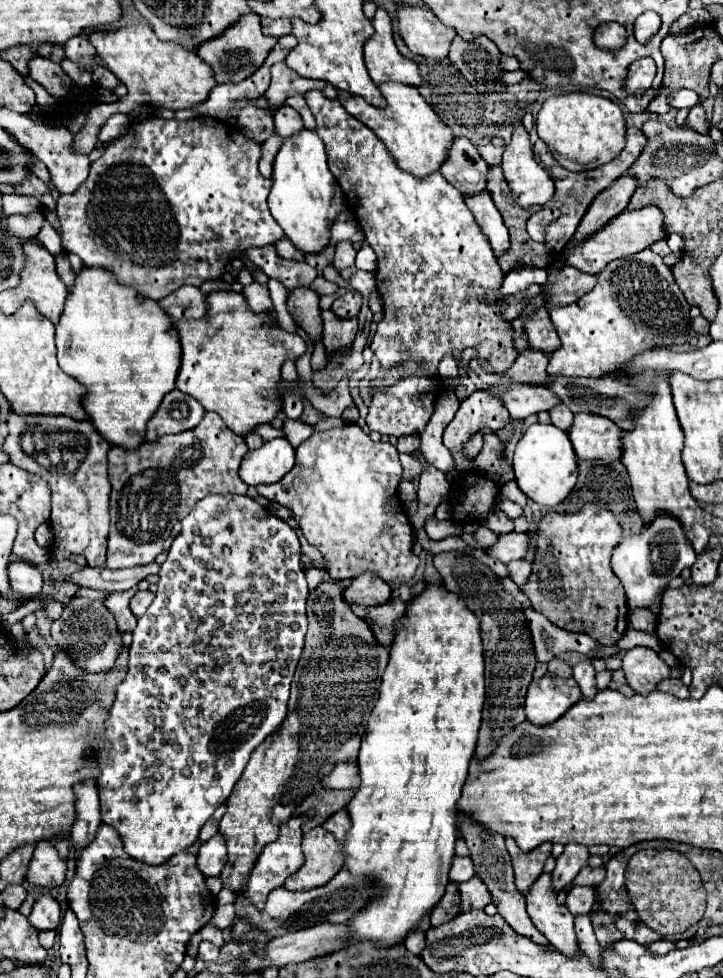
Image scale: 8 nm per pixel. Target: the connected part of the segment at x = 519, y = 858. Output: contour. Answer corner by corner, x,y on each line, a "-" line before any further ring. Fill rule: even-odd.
506,838
506,848
512,856
512,866
514,866
514,874
516,874
516,888
522,894
528,894
534,880
542,874
544,862
550,856
552,844
546,842
538,848
534,848
532,852
522,852
516,842
512,838

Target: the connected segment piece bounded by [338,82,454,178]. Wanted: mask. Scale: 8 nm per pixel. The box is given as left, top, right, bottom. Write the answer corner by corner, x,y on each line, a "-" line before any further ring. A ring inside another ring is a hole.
386,82
378,86
382,96
386,98
388,106
384,110
370,106
364,98
352,96
348,92
338,92
338,100
346,108
346,112
354,118
358,118
364,126
372,128
372,132
384,142
390,156
398,162
398,166
412,176
426,178
440,170
440,166
448,158
448,150
454,142
452,130
438,118
438,114
426,104
426,100
420,96
418,88
398,84
398,82

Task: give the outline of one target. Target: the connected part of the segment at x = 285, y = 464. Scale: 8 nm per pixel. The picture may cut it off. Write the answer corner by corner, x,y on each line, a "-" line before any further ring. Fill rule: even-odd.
286,438
264,442
262,448
250,450
240,466
240,478
248,486
274,484
294,466
294,448

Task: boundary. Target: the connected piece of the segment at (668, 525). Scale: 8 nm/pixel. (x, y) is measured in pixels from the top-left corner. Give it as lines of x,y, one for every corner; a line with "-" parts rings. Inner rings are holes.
658,516
650,526
642,528
640,534
624,538
612,554
612,570
620,578
624,590
626,590
626,602
630,612
638,608
652,610
652,606
658,602
658,596
668,586
668,582
684,568
690,568
696,560
696,554
690,546
690,542
684,536
684,530
678,520
672,516

